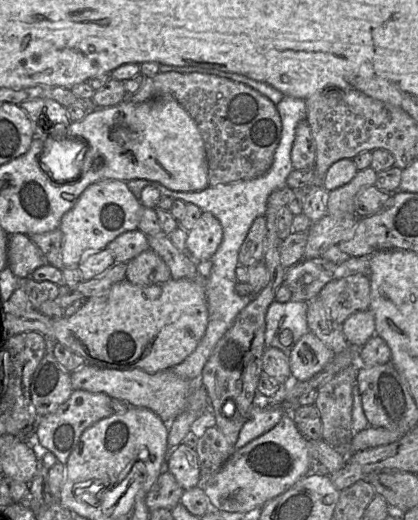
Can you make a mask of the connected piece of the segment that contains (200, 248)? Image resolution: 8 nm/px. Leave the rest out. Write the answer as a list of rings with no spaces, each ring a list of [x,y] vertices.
[[[202,212],[195,226],[187,232],[186,248],[196,262],[211,260],[222,242],[222,226],[210,212]]]

